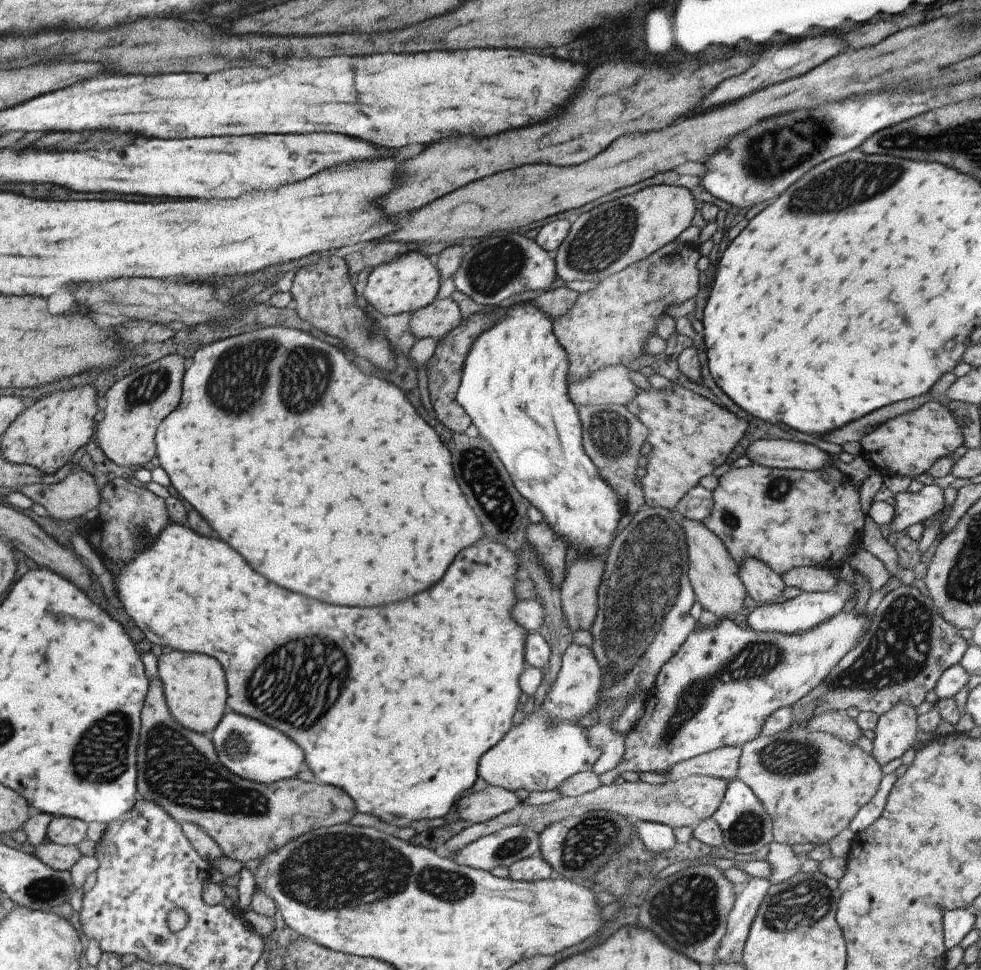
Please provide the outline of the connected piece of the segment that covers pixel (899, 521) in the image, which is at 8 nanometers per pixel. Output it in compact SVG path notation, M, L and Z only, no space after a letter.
M923 486L914 494L906 492L896 494L894 522L890 528L902 532L910 526L923 523L939 512L945 504L944 489L940 486Z

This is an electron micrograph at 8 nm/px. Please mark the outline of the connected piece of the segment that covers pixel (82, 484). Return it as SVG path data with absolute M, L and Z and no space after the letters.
M85 471L71 473L58 484L20 486L22 494L43 506L55 520L78 520L100 503L95 479Z

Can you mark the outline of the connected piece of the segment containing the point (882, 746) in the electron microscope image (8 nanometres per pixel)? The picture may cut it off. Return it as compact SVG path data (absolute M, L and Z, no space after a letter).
M896 704L879 716L872 752L880 767L888 767L889 762L901 758L909 748L917 748L916 709L908 704Z

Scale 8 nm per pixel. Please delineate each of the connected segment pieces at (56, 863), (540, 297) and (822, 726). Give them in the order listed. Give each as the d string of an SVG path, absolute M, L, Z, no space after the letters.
M44 842L32 852L33 856L54 871L70 871L81 858L76 845L60 845L54 842Z
M558 286L552 290L540 290L537 293L525 295L525 297L530 298L526 300L527 303L534 303L539 309L548 313L553 320L556 320L572 310L572 305L575 305L578 295L570 288Z
M844 710L822 712L820 716L813 717L805 724L812 732L828 732L832 736L838 736L840 740L850 741L850 744L857 744L856 741L863 734L855 719L850 718Z

